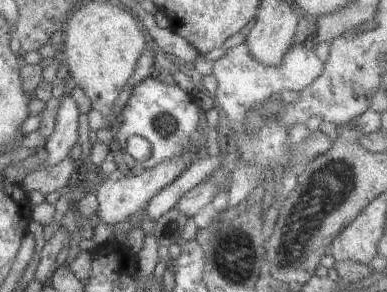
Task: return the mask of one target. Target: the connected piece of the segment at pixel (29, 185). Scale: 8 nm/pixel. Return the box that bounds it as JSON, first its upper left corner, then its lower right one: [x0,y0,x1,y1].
[22,158,77,196]

